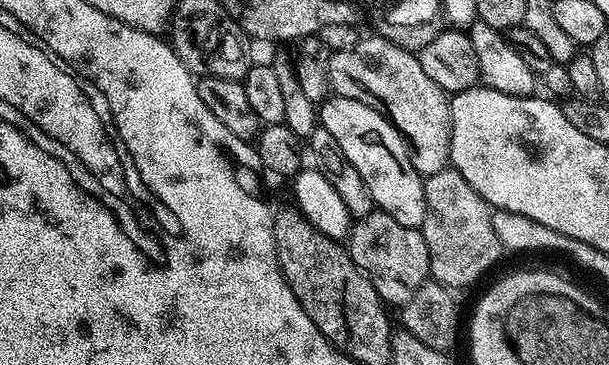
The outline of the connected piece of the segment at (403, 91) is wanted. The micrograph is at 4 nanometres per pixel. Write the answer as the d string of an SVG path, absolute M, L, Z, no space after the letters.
M379 36L371 37L361 37L352 48L331 55L326 63L329 87L339 97L358 100L383 114L403 134L404 141L408 144L410 164L414 164L421 176L442 172L449 165L452 156L452 103L449 95L441 86L434 84L434 80L430 80L426 72L422 72L422 64L413 51L398 48L393 42Z

